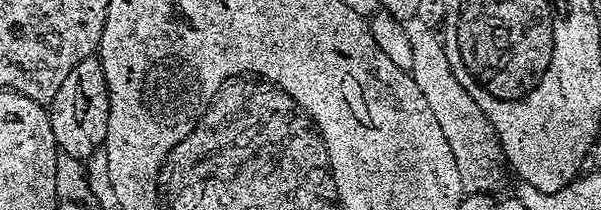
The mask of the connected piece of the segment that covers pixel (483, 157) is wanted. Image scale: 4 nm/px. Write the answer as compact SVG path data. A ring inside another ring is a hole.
M418 16L407 20L405 31L407 40L411 40L413 68L411 76L415 84L419 84L419 92L427 99L431 112L435 112L435 120L439 120L439 128L443 128L443 136L447 136L447 144L451 144L451 152L455 156L455 164L459 164L461 185L469 192L485 192L497 182L503 170L501 142L497 133L487 120L487 116L471 100L467 88L455 80L455 72L451 72L451 60L447 60L445 43L442 35L437 34Z

